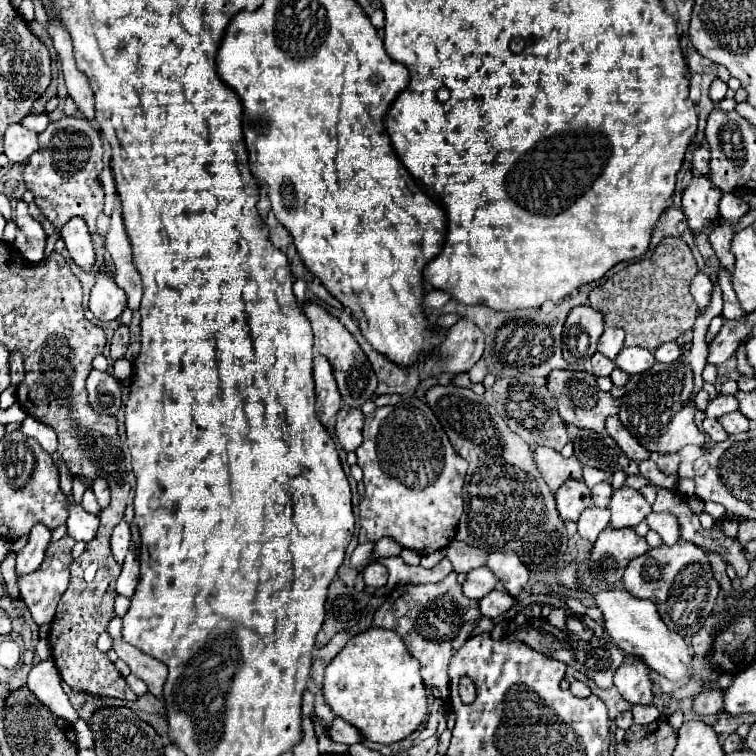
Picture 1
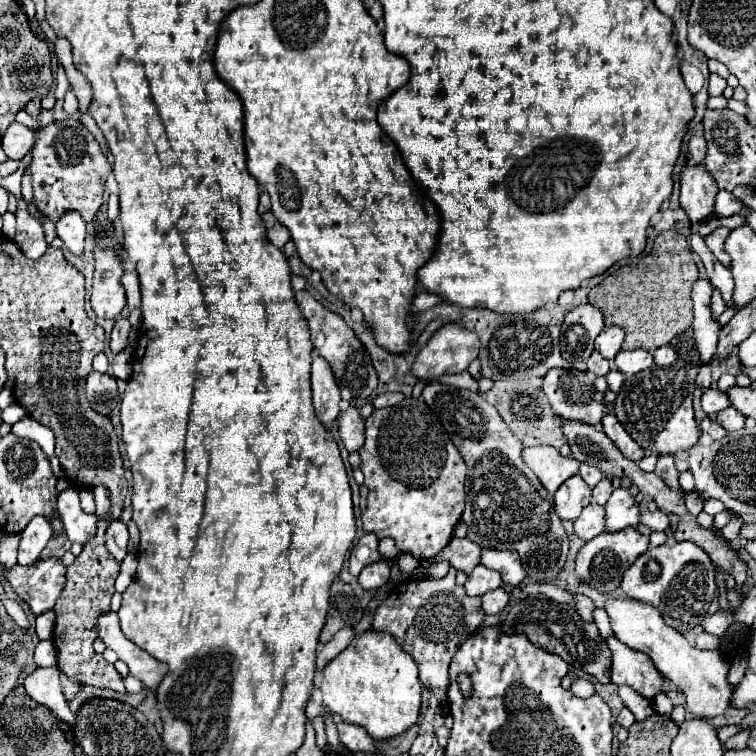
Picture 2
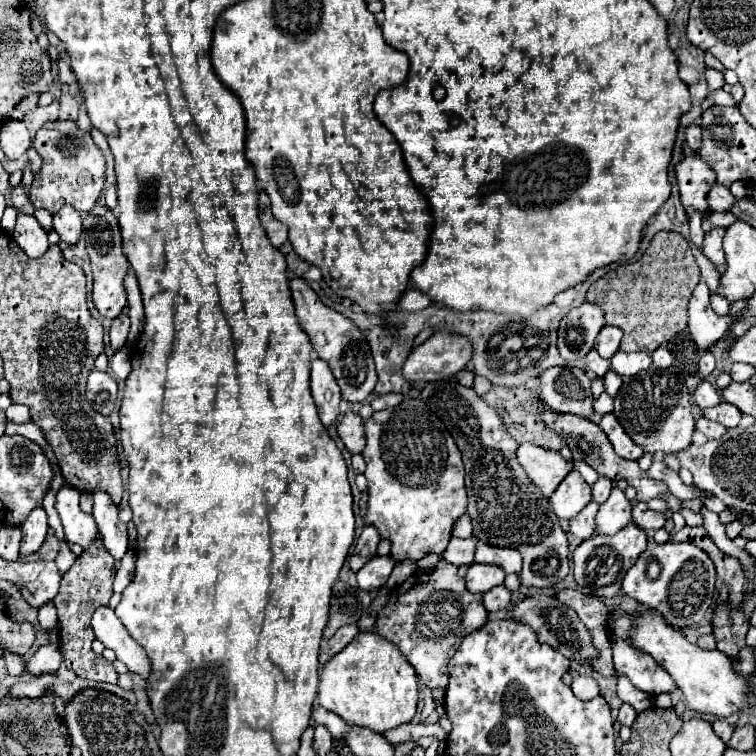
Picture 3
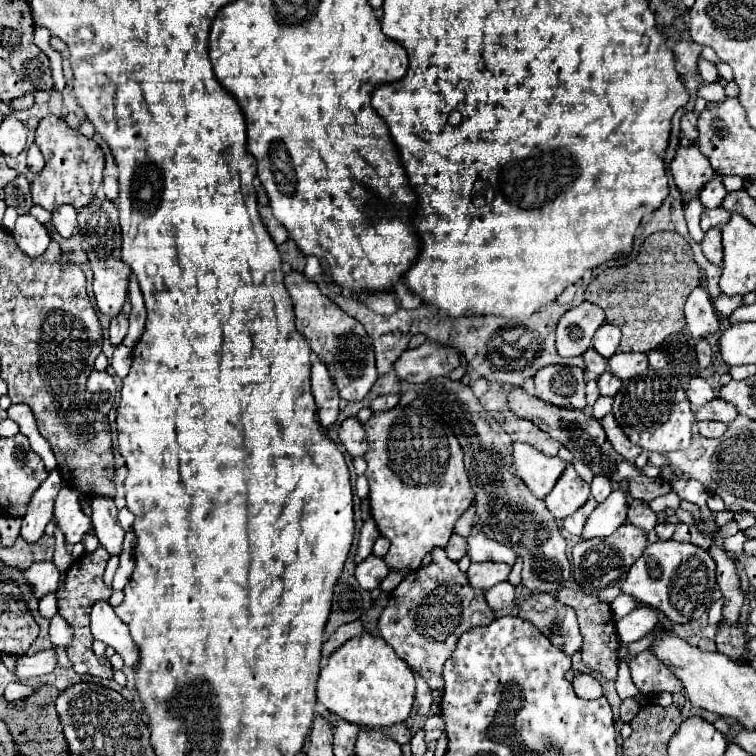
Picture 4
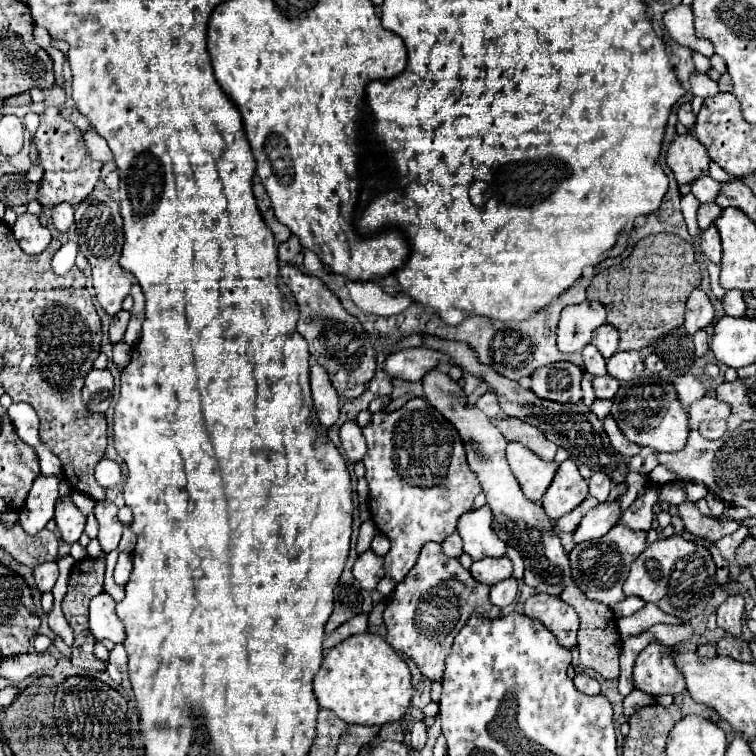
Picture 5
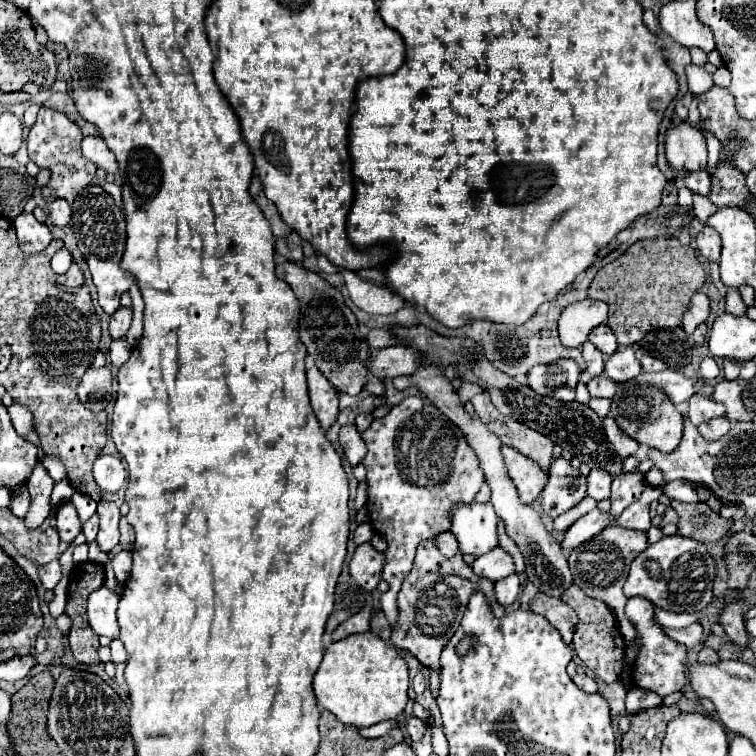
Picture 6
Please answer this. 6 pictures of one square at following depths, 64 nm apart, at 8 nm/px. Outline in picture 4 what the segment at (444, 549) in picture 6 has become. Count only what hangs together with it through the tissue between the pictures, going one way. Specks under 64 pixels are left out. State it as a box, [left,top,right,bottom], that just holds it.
[446,534,468,562]

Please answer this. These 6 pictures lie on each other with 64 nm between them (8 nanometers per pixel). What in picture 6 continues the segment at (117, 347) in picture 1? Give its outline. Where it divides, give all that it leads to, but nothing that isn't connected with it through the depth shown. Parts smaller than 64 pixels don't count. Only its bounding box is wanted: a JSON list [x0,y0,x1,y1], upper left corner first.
[110,308,132,340]

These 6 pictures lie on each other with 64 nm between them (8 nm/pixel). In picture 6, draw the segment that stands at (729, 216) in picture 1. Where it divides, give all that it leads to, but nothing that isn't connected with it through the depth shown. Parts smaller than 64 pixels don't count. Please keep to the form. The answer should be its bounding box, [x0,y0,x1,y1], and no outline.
[682,170,710,196]

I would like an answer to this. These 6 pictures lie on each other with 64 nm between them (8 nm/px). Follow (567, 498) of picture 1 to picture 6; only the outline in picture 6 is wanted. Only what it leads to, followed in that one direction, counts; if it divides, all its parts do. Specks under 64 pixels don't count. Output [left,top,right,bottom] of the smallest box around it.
[542,458,586,518]

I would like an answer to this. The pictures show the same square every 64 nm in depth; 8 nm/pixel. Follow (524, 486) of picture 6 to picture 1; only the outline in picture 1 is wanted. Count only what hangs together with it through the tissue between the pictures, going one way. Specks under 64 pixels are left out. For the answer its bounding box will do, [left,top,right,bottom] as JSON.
[534,446,582,492]

